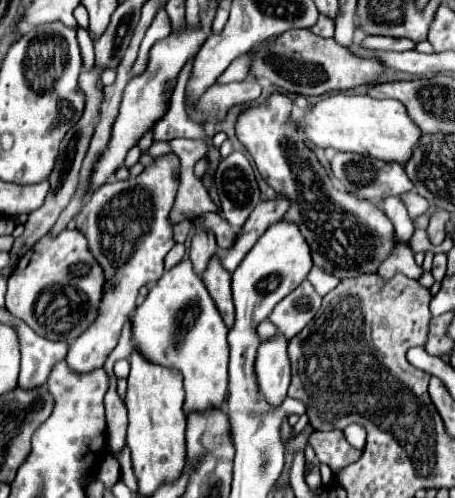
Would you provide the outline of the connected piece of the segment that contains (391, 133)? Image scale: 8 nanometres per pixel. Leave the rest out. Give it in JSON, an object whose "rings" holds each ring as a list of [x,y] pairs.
{"rings":[[[330,95],[316,105],[306,115],[290,119],[298,133],[302,133],[314,147],[334,149],[344,153],[362,153],[384,161],[406,163],[412,155],[412,145],[420,139],[422,131],[408,119],[404,105],[392,99],[372,99],[368,95]]]}

